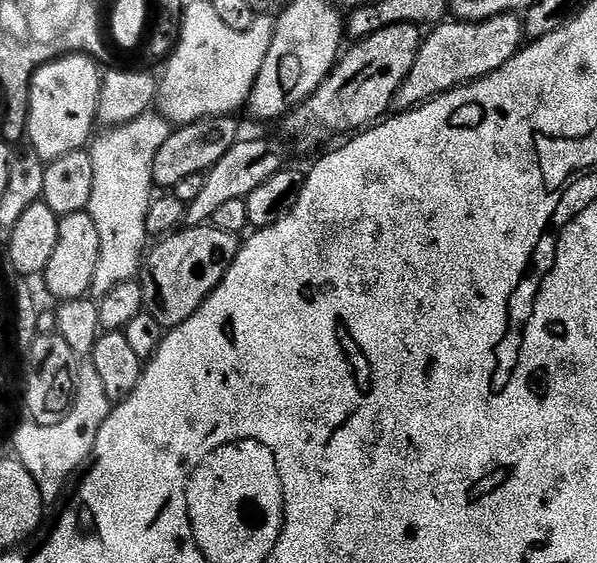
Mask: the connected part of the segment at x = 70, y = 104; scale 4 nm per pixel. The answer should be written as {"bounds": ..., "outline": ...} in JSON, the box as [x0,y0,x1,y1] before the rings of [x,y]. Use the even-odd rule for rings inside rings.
{"bounds":[26,54,103,164],"outline":[[[68,54],[40,67],[30,81],[26,138],[30,142],[29,149],[47,164],[60,156],[68,156],[68,152],[83,149],[95,133],[103,71],[98,70],[94,62],[97,61],[85,54]]]}

